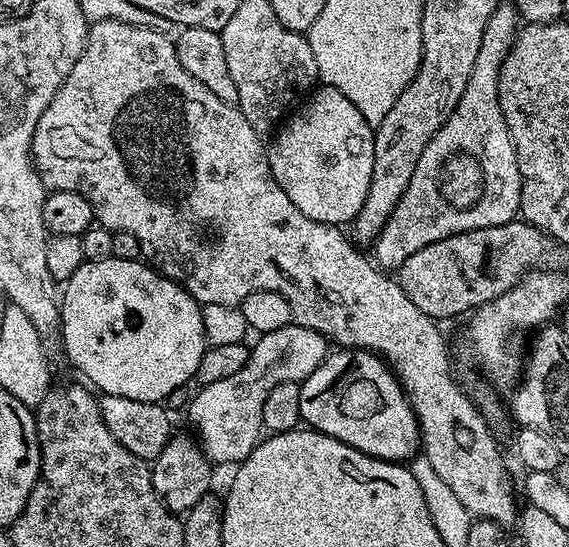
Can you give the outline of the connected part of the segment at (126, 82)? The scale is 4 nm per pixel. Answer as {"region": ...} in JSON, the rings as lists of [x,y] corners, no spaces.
{"region":[[[95,20],[89,25],[86,34],[86,49],[80,54],[76,66],[68,74],[68,78],[56,90],[48,110],[40,118],[40,122],[34,131],[34,137],[30,143],[30,155],[32,157],[33,171],[42,179],[43,186],[50,192],[63,192],[72,190],[84,194],[88,202],[94,207],[94,219],[101,227],[109,228],[111,232],[127,232],[136,234],[136,238],[142,247],[142,255],[148,261],[151,268],[158,269],[163,276],[182,285],[188,294],[199,304],[215,304],[216,306],[241,306],[248,294],[257,292],[278,292],[291,306],[293,323],[304,326],[308,330],[316,330],[325,336],[327,341],[334,340],[339,349],[362,348],[365,352],[375,352],[382,357],[391,368],[394,375],[402,383],[402,389],[410,397],[410,406],[418,415],[418,427],[420,429],[420,448],[432,462],[436,474],[444,478],[447,486],[452,486],[456,498],[460,498],[461,504],[468,509],[471,517],[479,520],[491,520],[503,526],[514,526],[518,523],[520,503],[514,497],[514,488],[506,477],[506,464],[498,453],[498,444],[490,433],[491,425],[485,416],[478,410],[478,405],[470,399],[456,375],[456,369],[452,363],[452,352],[446,348],[446,340],[437,323],[430,319],[416,306],[412,306],[412,298],[404,294],[404,290],[398,285],[393,275],[387,274],[383,269],[372,263],[369,255],[361,256],[357,252],[355,241],[349,235],[346,236],[341,227],[336,224],[325,224],[308,218],[308,214],[300,214],[284,194],[280,182],[270,169],[270,154],[267,145],[262,144],[263,137],[252,126],[248,126],[248,118],[235,105],[224,102],[204,86],[204,82],[196,82],[184,66],[180,66],[178,49],[175,41],[167,33],[148,30],[144,26],[132,26],[128,22],[119,20]]]}

